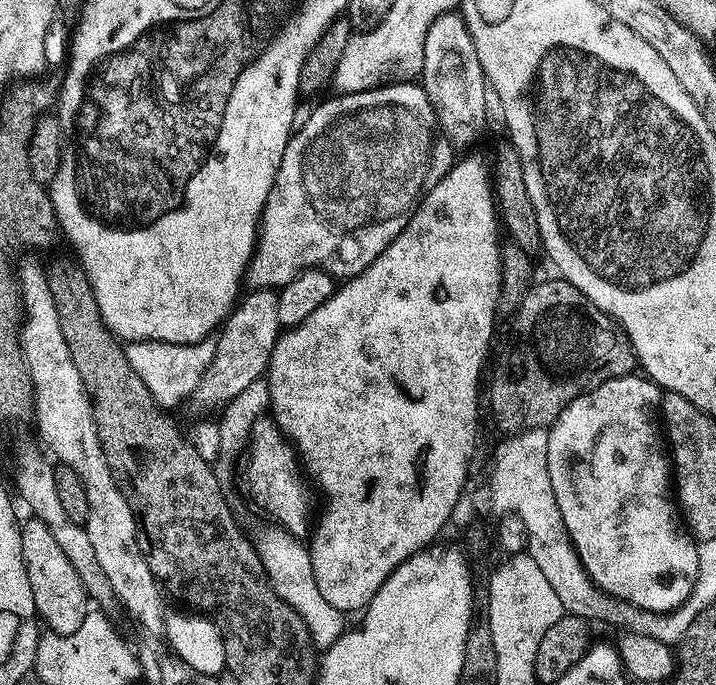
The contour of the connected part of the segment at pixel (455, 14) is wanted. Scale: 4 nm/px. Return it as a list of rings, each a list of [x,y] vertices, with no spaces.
[[[459,11],[446,12],[430,26],[418,80],[436,112],[439,131],[452,143],[453,149],[470,147],[484,132],[490,92],[486,87],[482,62],[478,62],[478,50],[474,50],[470,30]]]

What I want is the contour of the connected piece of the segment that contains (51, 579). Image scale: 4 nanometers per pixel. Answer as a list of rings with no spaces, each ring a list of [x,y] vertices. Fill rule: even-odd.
[[[28,518],[28,521],[23,521],[20,541],[22,562],[26,566],[26,578],[30,578],[30,594],[34,594],[37,617],[49,632],[63,636],[74,634],[90,611],[90,597],[82,586],[82,578],[78,578],[78,570],[74,570],[70,558],[66,558],[54,534],[50,534],[41,520]]]

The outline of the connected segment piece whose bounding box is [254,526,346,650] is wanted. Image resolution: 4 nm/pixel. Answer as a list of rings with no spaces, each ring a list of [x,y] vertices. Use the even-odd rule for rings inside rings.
[[[283,526],[260,528],[256,536],[254,535],[256,553],[258,558],[262,558],[262,566],[266,570],[270,586],[274,586],[282,602],[298,610],[302,622],[306,622],[306,630],[312,643],[317,649],[323,650],[338,642],[338,638],[346,630],[346,623],[344,624],[346,616],[334,606],[330,606],[326,598],[322,598],[322,590],[318,590],[318,582],[314,578],[314,566],[310,562],[308,544],[300,540],[303,539],[297,533],[289,532]]]

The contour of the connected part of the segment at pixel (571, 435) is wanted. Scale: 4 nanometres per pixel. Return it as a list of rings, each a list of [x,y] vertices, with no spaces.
[[[640,374],[619,376],[598,385],[594,390],[583,392],[574,402],[558,414],[558,418],[548,428],[548,445],[546,446],[546,462],[550,466],[550,486],[554,486],[554,498],[558,502],[558,510],[564,519],[564,525],[572,545],[576,547],[578,558],[591,578],[604,592],[609,592],[617,600],[626,600],[635,604],[637,608],[654,610],[655,612],[669,612],[677,608],[694,590],[698,578],[698,550],[697,541],[687,531],[682,519],[681,509],[674,496],[674,465],[670,459],[669,449],[666,447],[665,437],[662,435],[662,420],[658,413],[662,408],[662,389],[654,381]]]

